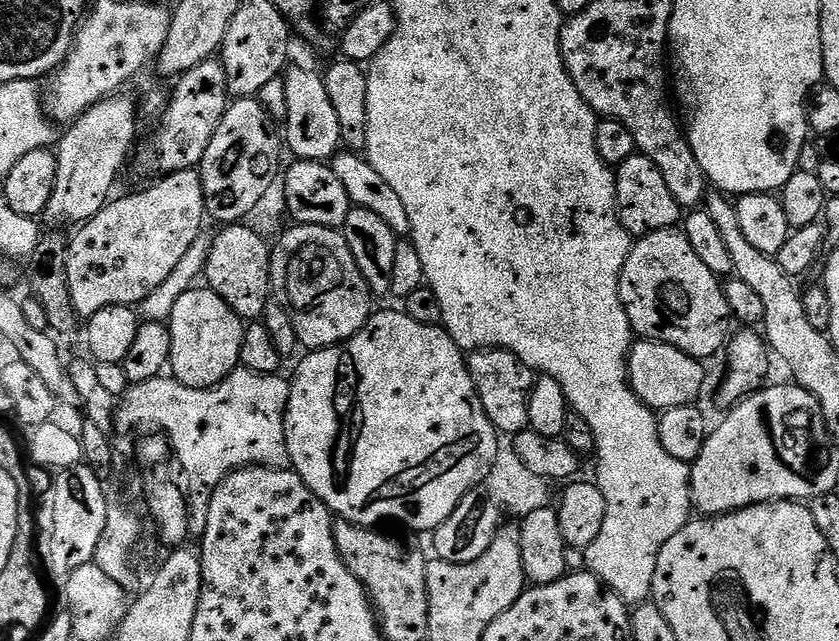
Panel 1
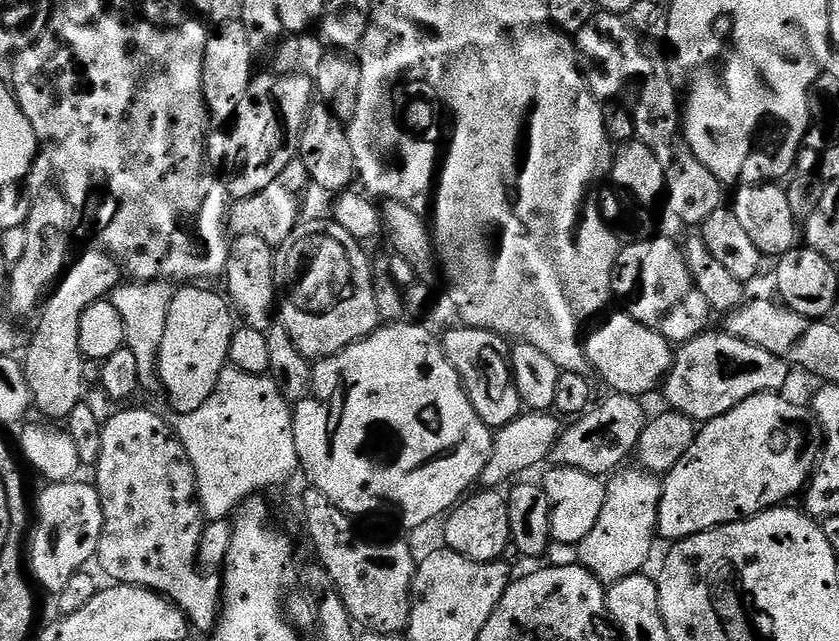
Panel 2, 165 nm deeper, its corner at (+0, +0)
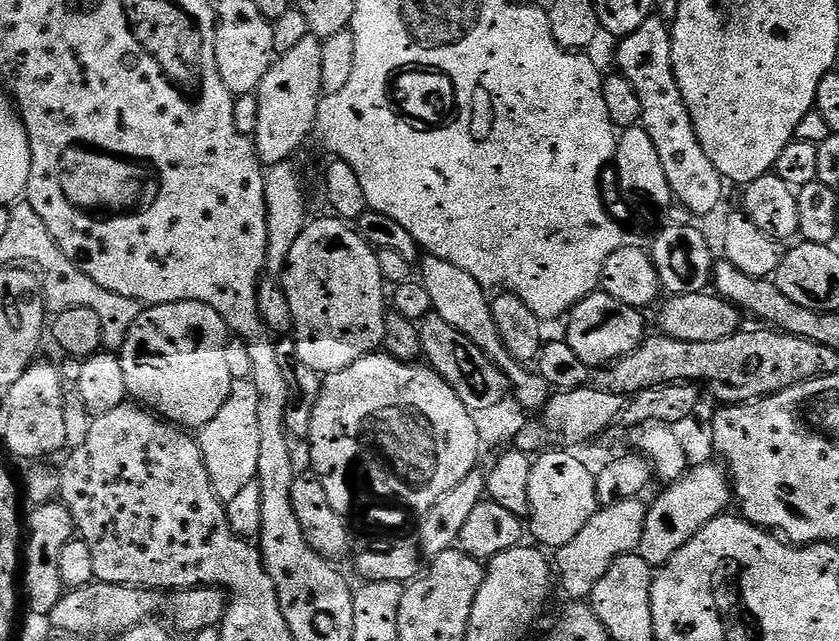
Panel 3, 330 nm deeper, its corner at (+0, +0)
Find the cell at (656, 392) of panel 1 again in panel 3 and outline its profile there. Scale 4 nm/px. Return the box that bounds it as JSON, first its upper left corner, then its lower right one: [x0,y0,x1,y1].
[566,290,646,370]

